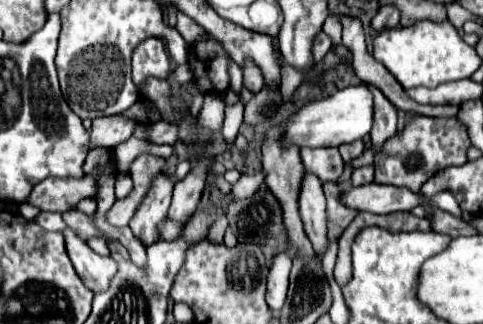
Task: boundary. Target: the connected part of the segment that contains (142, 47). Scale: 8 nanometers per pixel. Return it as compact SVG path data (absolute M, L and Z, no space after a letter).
M144 39L132 55L132 77L134 83L144 83L146 77L166 79L170 73L170 59L160 39Z

